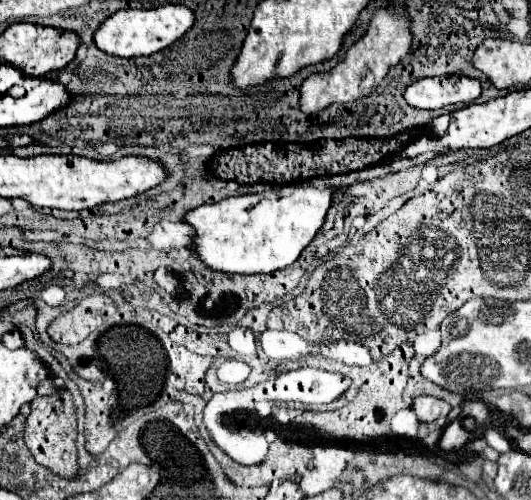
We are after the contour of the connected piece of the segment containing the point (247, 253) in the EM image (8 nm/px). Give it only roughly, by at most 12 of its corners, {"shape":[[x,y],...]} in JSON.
{"shape":[[282,186],[186,214],[212,270],[298,260],[340,186]]}

